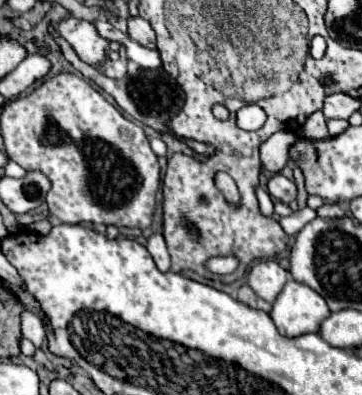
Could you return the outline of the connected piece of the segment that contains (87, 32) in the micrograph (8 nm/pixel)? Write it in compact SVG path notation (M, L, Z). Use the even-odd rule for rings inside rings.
M67 17L59 23L59 35L75 49L75 53L89 65L105 63L109 53L109 43L99 39L95 27L89 21L81 21L75 17Z

